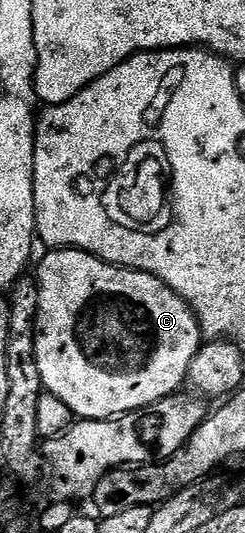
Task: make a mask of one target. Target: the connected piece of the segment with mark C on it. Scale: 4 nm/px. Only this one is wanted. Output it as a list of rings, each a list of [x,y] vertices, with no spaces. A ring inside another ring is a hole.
[[[51,249],[39,263],[37,278],[39,280],[39,312],[35,318],[35,347],[37,366],[41,373],[44,388],[52,391],[79,419],[114,419],[116,415],[127,415],[130,411],[139,411],[142,407],[153,405],[157,401],[176,394],[184,386],[187,370],[193,357],[201,346],[199,320],[187,302],[169,285],[162,283],[144,271],[134,271],[131,267],[115,267],[88,251],[74,249]]]

